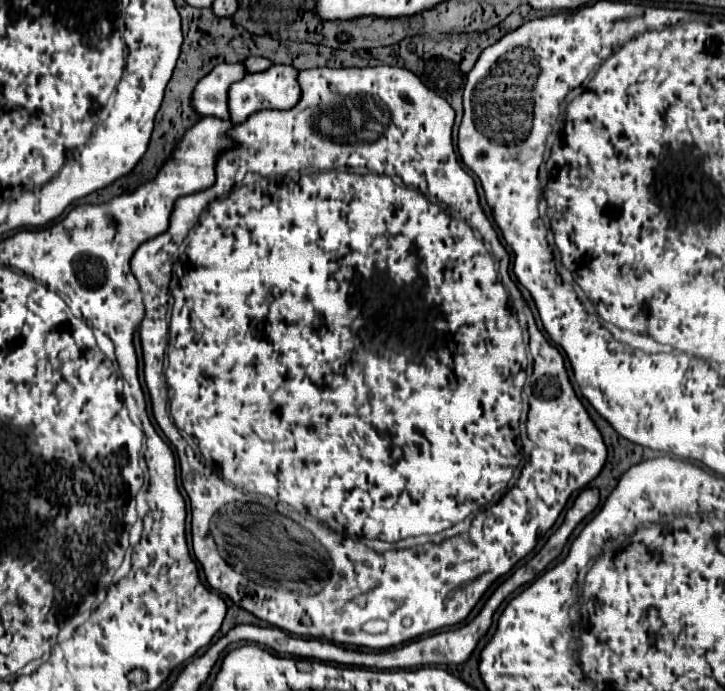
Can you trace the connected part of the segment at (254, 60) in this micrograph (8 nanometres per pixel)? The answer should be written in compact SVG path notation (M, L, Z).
M249 56L243 66L247 68L247 74L253 74L253 72L263 72L271 66L271 62L267 58L257 58L257 56Z

